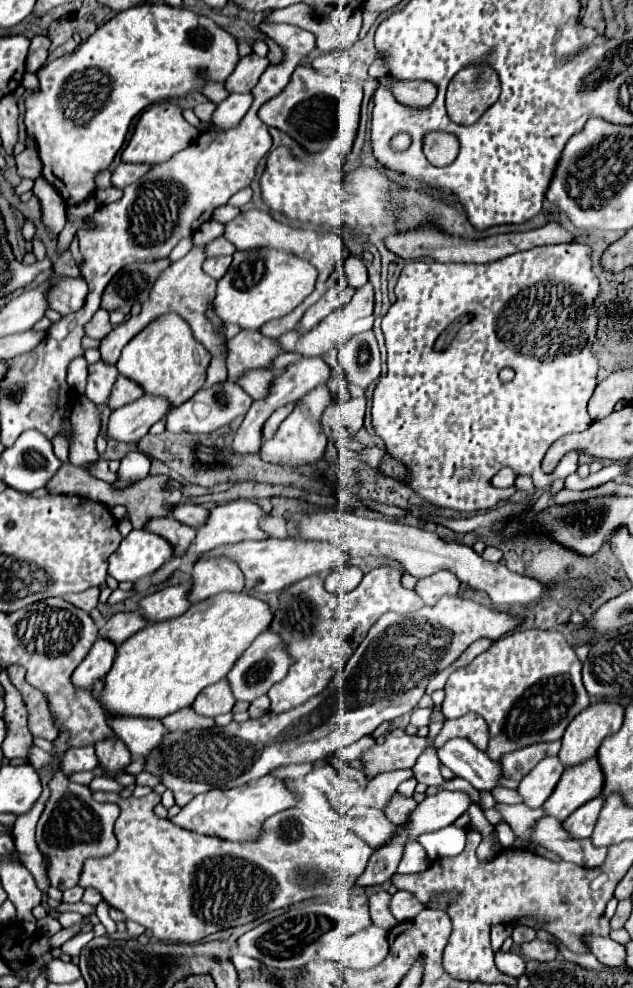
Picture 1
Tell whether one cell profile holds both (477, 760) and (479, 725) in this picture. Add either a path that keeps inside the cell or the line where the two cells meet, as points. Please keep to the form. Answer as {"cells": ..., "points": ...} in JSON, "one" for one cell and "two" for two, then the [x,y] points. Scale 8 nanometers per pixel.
{"cells":"two","points":[[436,749],[440,748],[448,739],[451,739],[452,737],[465,737],[466,739],[473,741],[474,745],[476,745],[478,749],[485,751]]}

